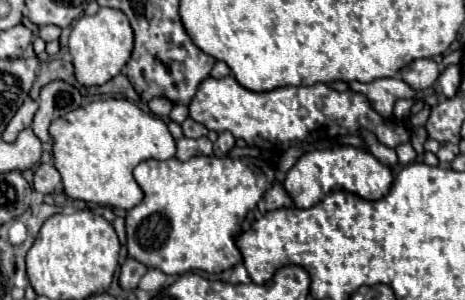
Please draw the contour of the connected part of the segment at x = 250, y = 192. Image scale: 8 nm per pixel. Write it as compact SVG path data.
M193 156L187 162L171 160L145 160L133 172L145 198L127 214L127 248L129 256L143 262L147 268L161 268L165 274L185 274L189 270L201 270L219 274L233 268L243 260L237 248L237 236L241 224L261 196L277 182L277 170L273 164L251 158L217 158L217 156Z

